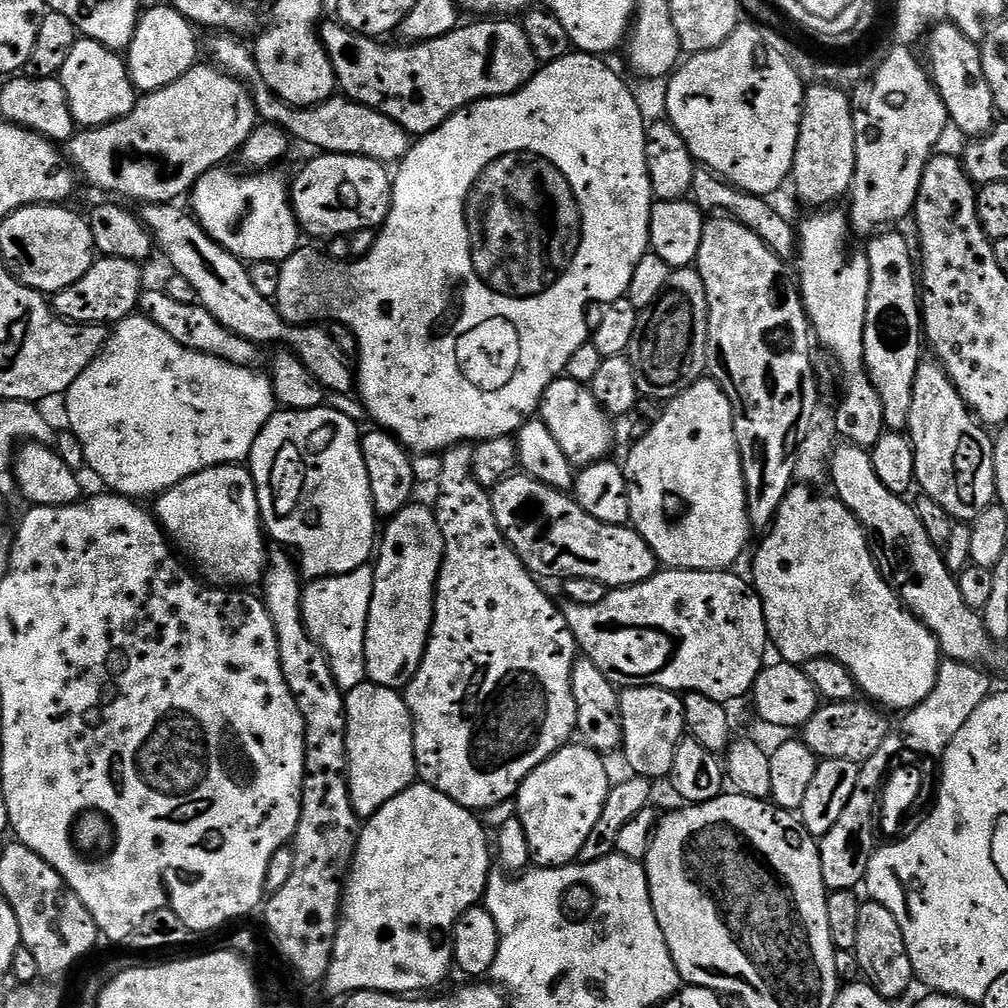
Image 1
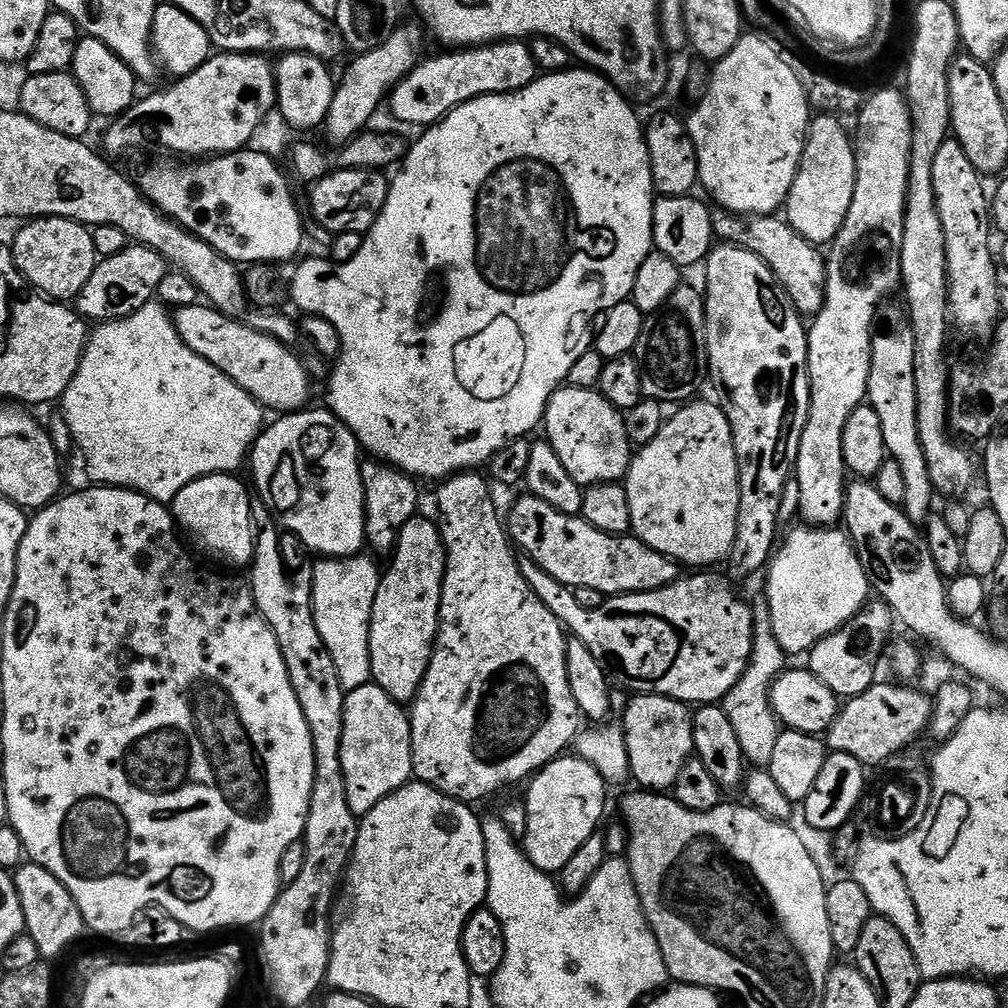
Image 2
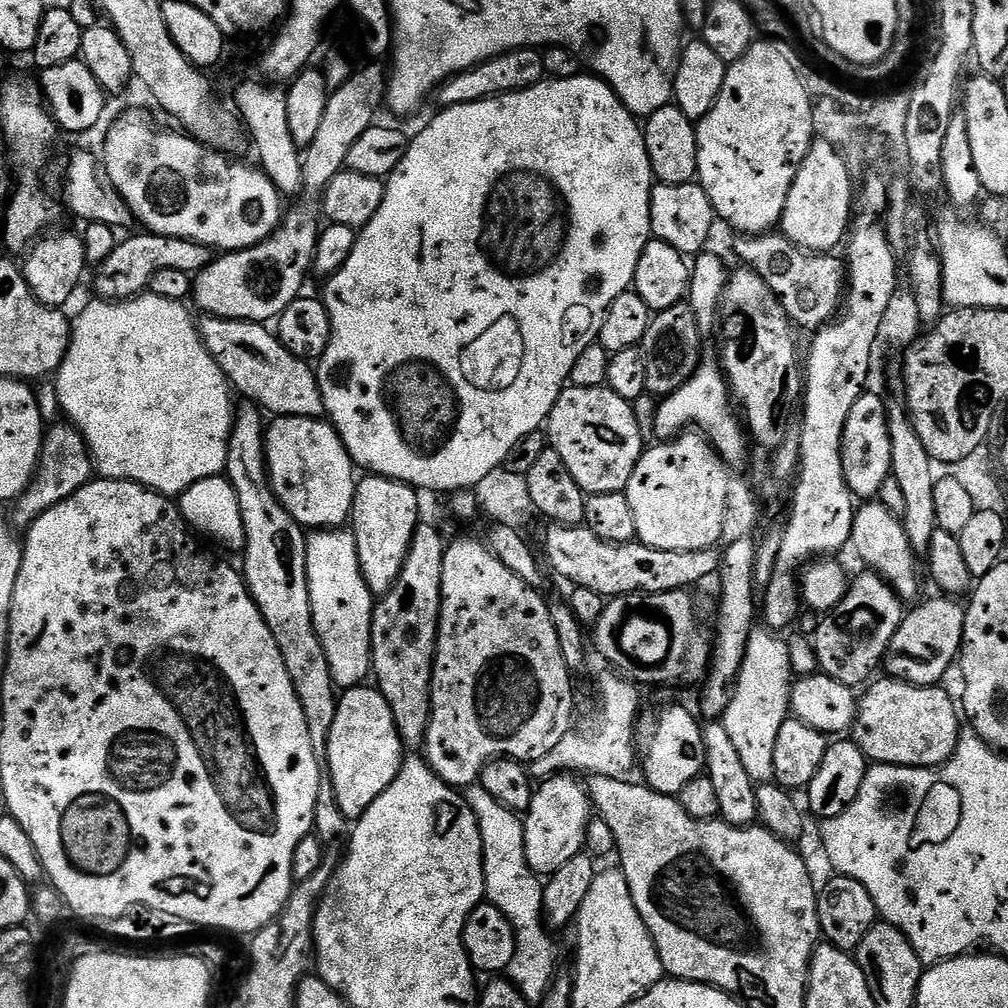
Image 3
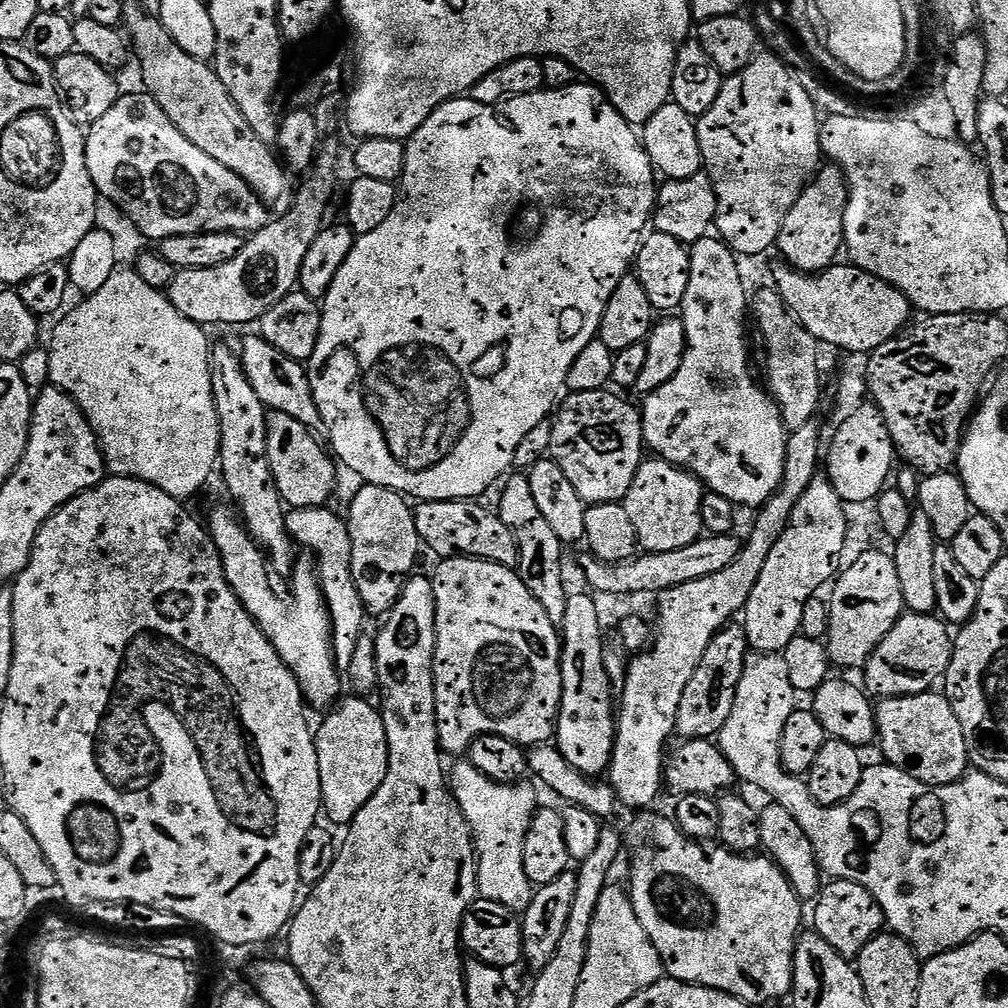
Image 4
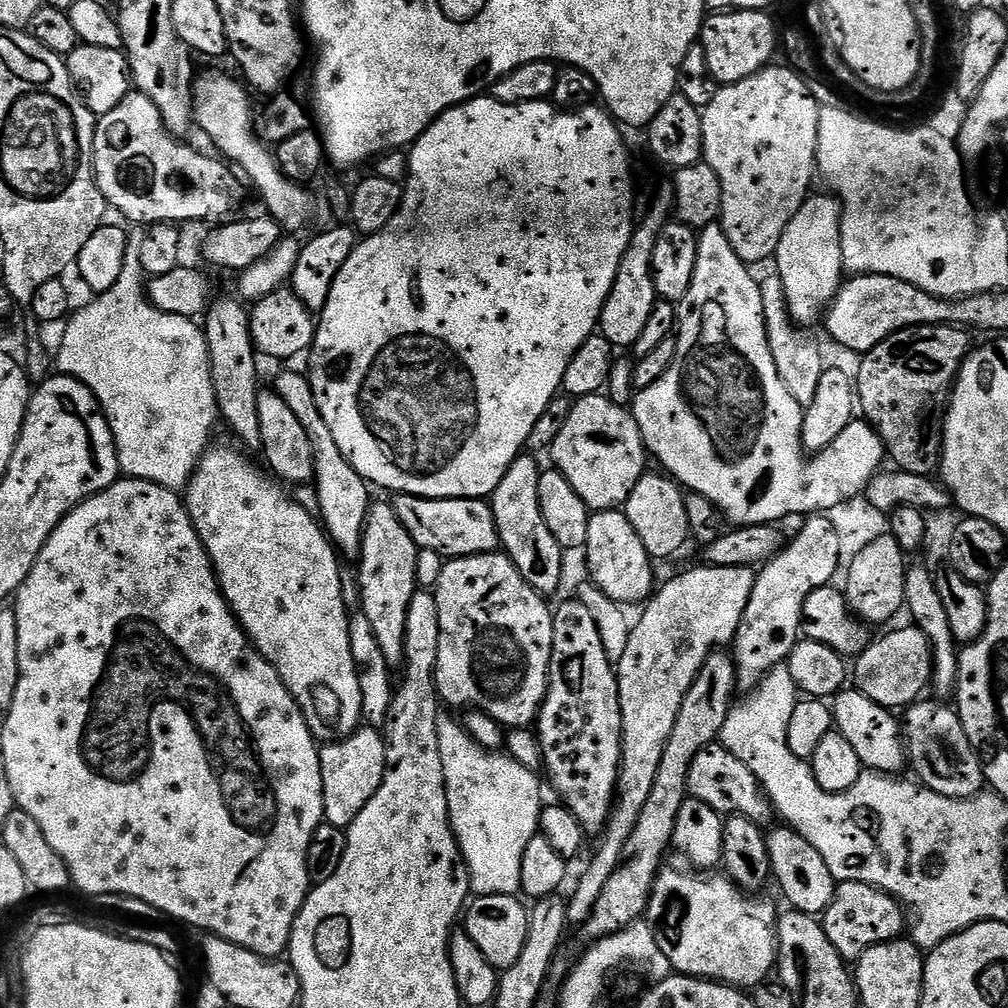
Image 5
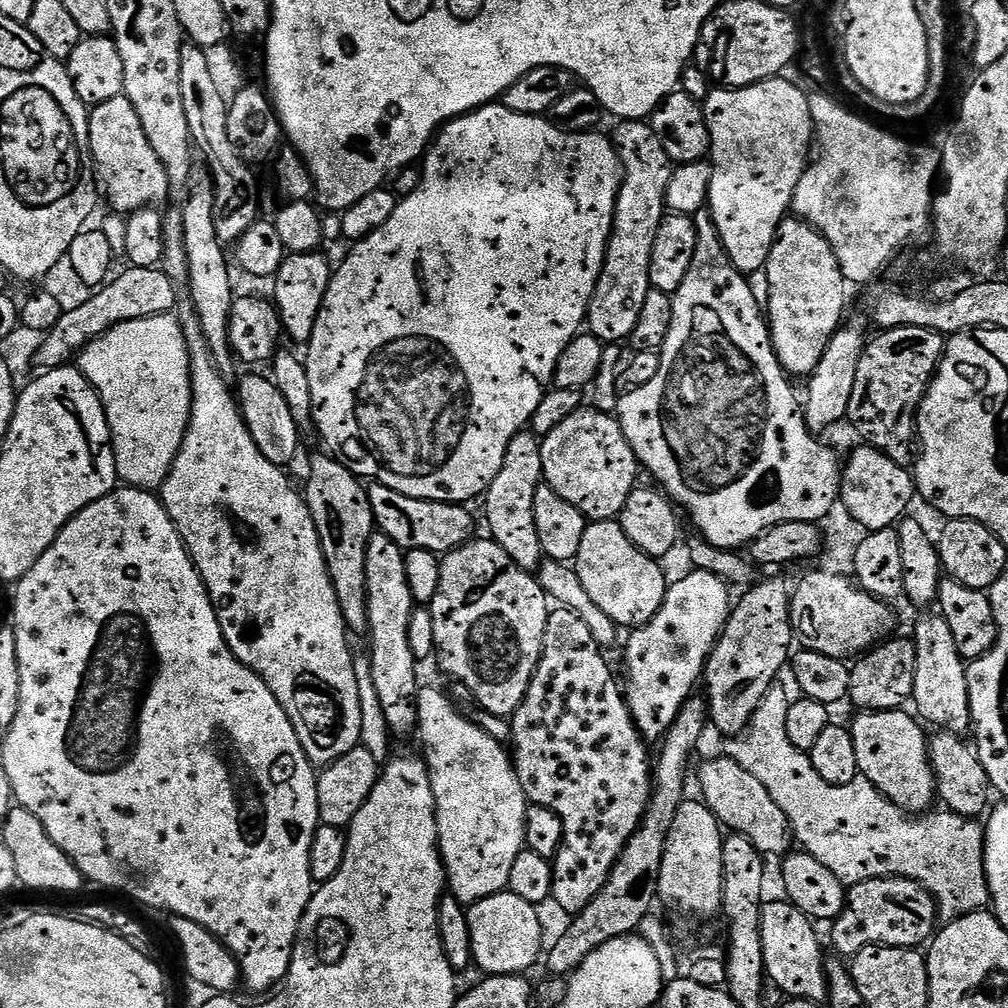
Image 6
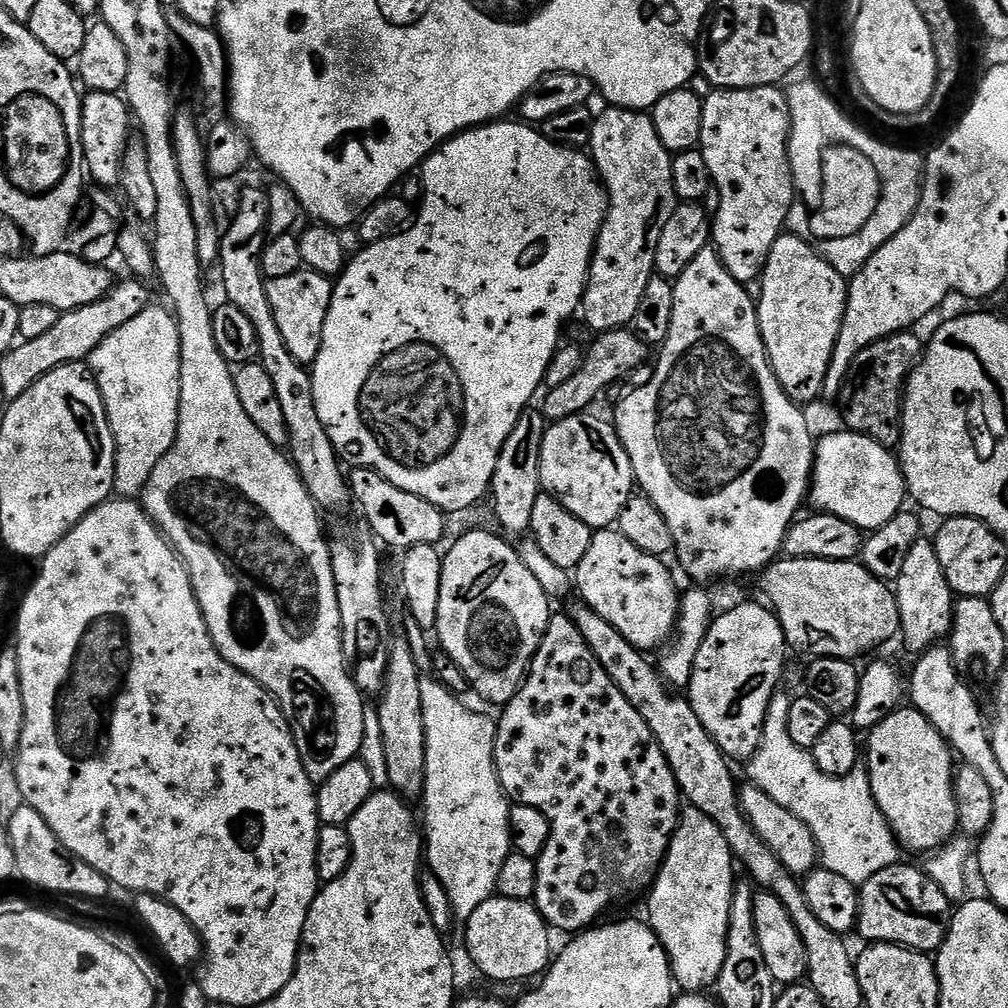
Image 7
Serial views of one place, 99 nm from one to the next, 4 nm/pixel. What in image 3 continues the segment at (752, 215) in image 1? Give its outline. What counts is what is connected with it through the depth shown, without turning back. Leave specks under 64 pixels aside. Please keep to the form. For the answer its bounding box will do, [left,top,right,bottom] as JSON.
[732,231,846,330]

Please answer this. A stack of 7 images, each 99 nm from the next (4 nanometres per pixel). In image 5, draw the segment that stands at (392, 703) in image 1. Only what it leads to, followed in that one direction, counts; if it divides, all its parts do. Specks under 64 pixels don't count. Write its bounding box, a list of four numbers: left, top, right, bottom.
[320,726,388,830]

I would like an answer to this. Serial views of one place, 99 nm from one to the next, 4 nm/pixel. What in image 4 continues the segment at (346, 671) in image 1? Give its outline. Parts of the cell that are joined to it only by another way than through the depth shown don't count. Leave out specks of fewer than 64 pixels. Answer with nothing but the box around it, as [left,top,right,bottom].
[286,506,366,670]

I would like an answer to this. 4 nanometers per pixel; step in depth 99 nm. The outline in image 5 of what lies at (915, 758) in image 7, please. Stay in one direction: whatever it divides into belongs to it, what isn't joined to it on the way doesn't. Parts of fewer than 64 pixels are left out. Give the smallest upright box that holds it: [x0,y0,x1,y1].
[830,686,906,774]

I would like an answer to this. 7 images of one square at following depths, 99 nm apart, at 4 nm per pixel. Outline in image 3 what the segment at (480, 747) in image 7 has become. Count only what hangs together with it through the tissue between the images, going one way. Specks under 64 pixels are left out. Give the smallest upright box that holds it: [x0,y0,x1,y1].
[466,786,556,1000]

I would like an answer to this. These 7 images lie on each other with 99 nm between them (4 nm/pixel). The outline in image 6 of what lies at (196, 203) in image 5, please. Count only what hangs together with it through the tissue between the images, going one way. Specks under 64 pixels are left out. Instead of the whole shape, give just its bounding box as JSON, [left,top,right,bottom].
[88,94,168,214]

